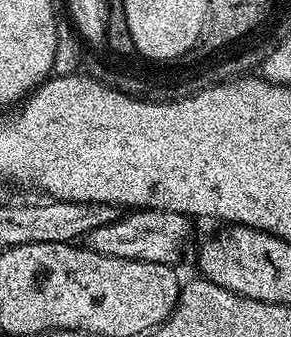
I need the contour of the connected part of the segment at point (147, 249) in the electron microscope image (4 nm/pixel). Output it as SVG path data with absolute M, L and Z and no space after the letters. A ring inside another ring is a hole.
M138 209L129 214L129 217L122 215L114 223L106 223L106 227L94 227L87 233L87 248L118 259L138 259L163 265L176 263L192 233L193 222L184 214L169 209Z

